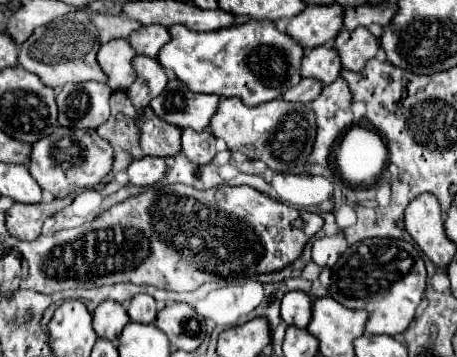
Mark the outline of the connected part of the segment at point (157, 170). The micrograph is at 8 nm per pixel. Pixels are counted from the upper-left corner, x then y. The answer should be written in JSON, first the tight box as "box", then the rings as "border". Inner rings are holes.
{"box":[127,157,167,187],"border":[[[161,157],[135,159],[127,167],[129,185],[135,185],[135,187],[151,187],[157,181],[161,181],[165,177],[165,173],[167,173],[167,165],[165,165],[165,159],[161,159]]]}

